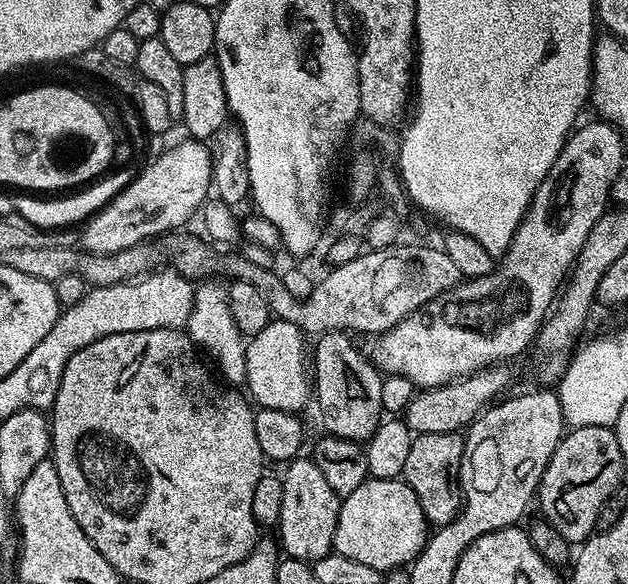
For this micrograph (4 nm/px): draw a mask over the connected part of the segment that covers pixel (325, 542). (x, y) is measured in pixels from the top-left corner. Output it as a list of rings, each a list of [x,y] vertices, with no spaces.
[[[301,455],[284,466],[283,511],[279,511],[276,528],[281,529],[280,548],[285,557],[314,562],[334,552],[333,540],[342,498],[331,489],[316,462]]]

